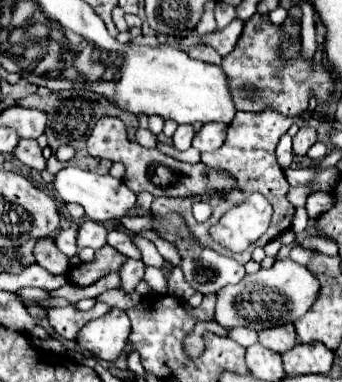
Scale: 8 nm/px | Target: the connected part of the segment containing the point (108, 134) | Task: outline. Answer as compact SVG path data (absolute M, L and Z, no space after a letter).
M102 117L92 135L88 137L88 155L94 159L108 159L112 163L120 161L126 167L124 183L138 195L142 191L152 193L154 197L190 197L200 193L224 193L224 189L232 189L236 181L226 173L216 173L216 169L208 169L204 163L182 163L174 157L164 155L160 149L144 149L136 141L128 141L124 123L116 117Z

